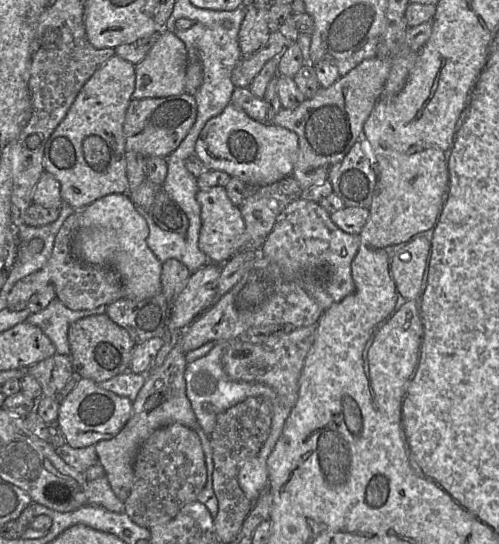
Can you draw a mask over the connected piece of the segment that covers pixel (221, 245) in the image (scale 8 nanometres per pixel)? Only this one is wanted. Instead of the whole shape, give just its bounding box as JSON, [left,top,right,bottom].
[196,186,245,264]

